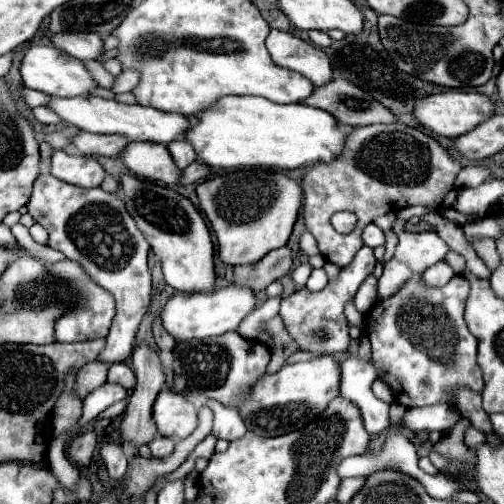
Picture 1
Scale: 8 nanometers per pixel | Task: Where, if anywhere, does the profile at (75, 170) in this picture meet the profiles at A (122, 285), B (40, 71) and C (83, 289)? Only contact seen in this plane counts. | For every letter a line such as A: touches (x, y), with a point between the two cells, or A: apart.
A: touches (71, 183)
B: apart
C: apart

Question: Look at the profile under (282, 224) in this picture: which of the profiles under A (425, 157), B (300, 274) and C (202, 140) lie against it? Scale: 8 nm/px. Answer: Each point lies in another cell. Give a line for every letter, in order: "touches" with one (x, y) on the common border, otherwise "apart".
A: touches (302, 196)
B: apart
C: touches (261, 169)

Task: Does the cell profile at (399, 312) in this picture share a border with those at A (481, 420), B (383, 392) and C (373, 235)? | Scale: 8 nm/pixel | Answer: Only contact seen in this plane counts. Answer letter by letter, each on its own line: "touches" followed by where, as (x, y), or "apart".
A: touches (464, 387)
B: touches (388, 386)
C: apart

